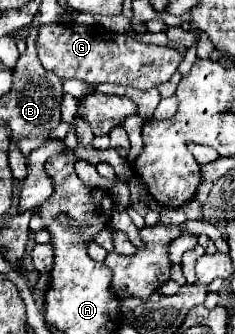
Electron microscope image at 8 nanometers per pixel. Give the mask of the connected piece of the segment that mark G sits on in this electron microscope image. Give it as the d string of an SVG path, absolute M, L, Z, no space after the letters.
M49 23L41 27L37 51L43 67L61 79L83 79L87 83L115 83L137 89L151 89L171 79L181 63L175 49L139 43L127 33L113 33L97 25Z

